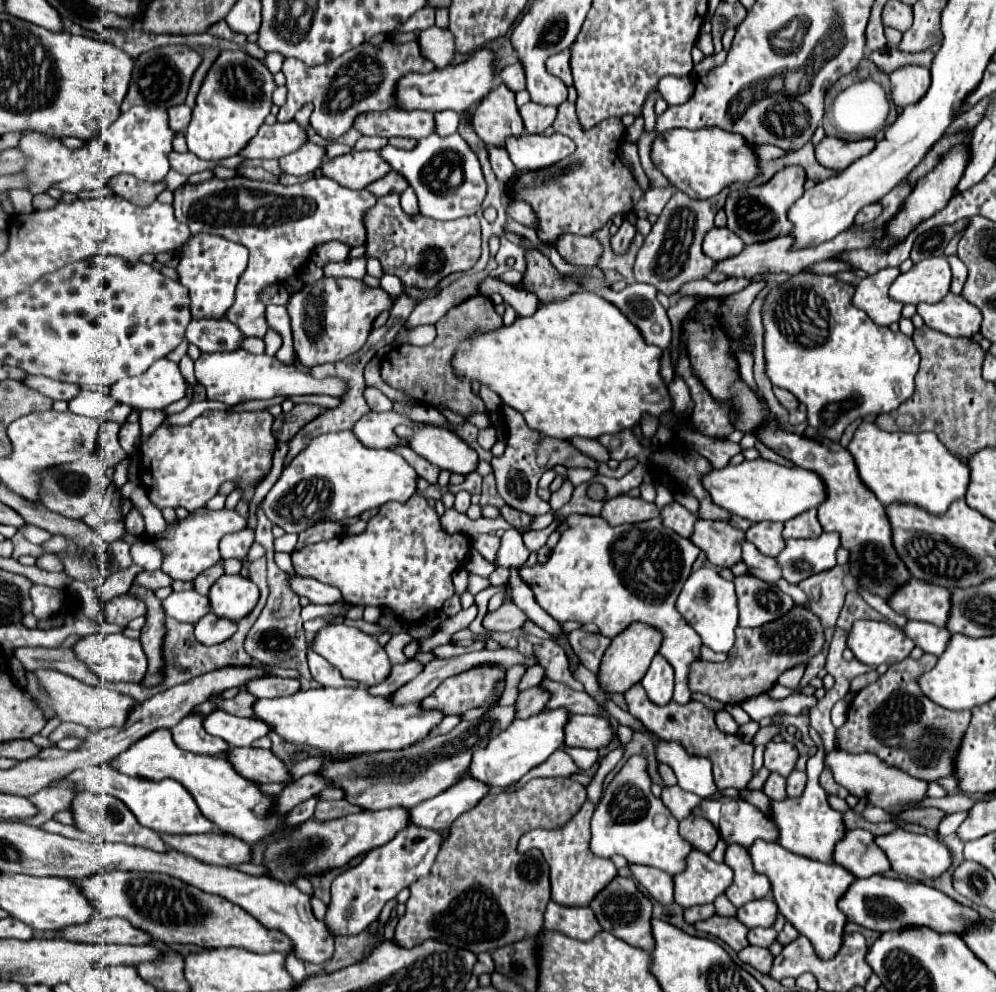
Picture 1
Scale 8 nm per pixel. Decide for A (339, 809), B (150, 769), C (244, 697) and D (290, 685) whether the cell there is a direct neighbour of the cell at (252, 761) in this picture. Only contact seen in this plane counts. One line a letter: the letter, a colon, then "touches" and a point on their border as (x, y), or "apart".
A: apart
B: touches (238, 772)
C: apart
D: apart

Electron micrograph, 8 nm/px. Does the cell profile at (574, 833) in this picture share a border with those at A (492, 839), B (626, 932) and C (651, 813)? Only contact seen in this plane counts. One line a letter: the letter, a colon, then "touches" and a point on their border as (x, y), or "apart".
A: touches (540, 850)
B: touches (603, 888)
C: touches (590, 838)

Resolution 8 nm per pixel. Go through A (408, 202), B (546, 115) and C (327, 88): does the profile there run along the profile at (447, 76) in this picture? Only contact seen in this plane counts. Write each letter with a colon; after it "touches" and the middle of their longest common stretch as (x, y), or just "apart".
A: apart
B: apart
C: touches (405, 75)

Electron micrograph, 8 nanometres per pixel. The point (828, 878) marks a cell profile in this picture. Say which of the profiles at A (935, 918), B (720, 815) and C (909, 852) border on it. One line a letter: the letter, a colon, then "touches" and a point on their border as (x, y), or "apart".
A: touches (841, 897)
B: touches (763, 840)
C: apart

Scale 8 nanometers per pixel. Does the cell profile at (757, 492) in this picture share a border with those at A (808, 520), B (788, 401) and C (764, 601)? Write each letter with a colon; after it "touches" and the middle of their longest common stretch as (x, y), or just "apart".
A: touches (799, 514)
B: apart
C: apart

